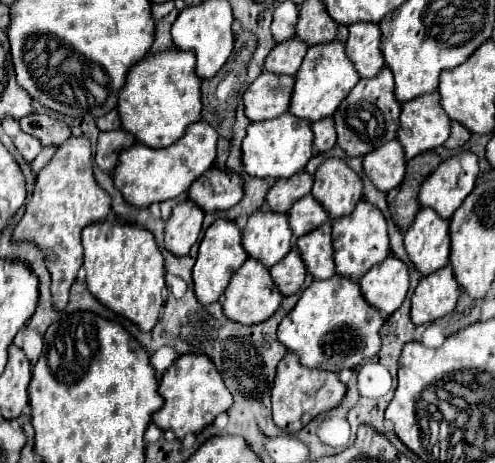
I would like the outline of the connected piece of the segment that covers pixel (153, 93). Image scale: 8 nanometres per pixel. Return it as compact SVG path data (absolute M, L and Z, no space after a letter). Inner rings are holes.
M167 50L159 54L147 54L127 74L127 82L119 94L119 116L127 132L133 132L139 142L149 148L167 148L187 128L201 120L201 78L195 72L195 54L191 50Z

